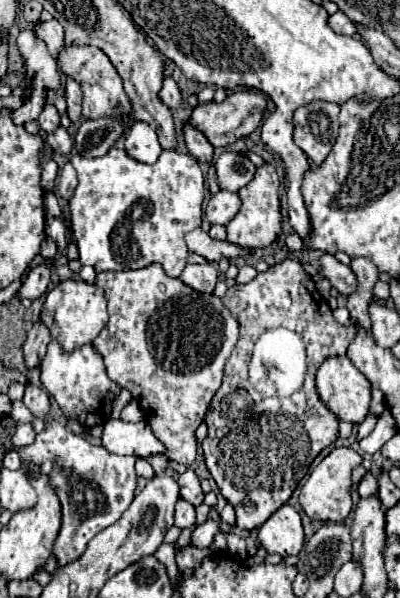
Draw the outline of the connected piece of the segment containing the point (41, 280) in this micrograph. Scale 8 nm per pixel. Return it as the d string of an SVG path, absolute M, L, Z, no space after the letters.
M45 260L45 264L31 270L31 274L27 276L25 284L19 290L19 298L37 300L47 292L47 286L49 286L49 268L47 266L49 266L49 260Z

